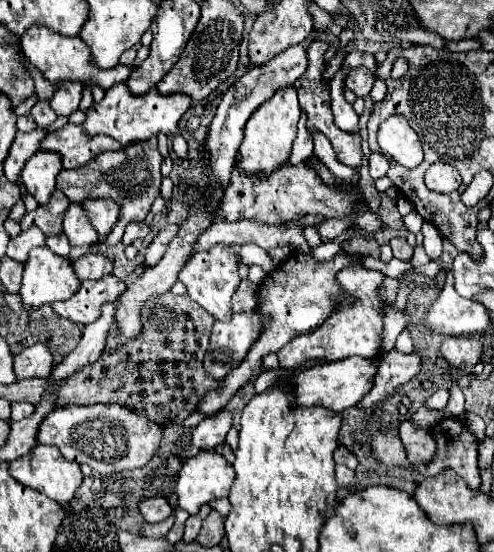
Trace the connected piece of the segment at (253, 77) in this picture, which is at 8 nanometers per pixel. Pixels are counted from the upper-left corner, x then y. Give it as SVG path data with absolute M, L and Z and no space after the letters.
M306 38L304 42L290 46L288 50L284 50L282 54L278 54L278 58L272 58L268 64L260 66L260 68L250 68L242 78L238 78L222 96L222 102L216 110L216 116L210 124L210 162L212 162L212 172L218 178L220 186L228 186L230 184L230 174L234 170L234 160L236 160L236 152L238 146L242 142L242 132L244 132L244 124L246 120L252 116L252 112L262 106L266 100L270 100L276 90L280 90L282 86L290 86L304 70L306 70L306 48L310 46L310 38Z

